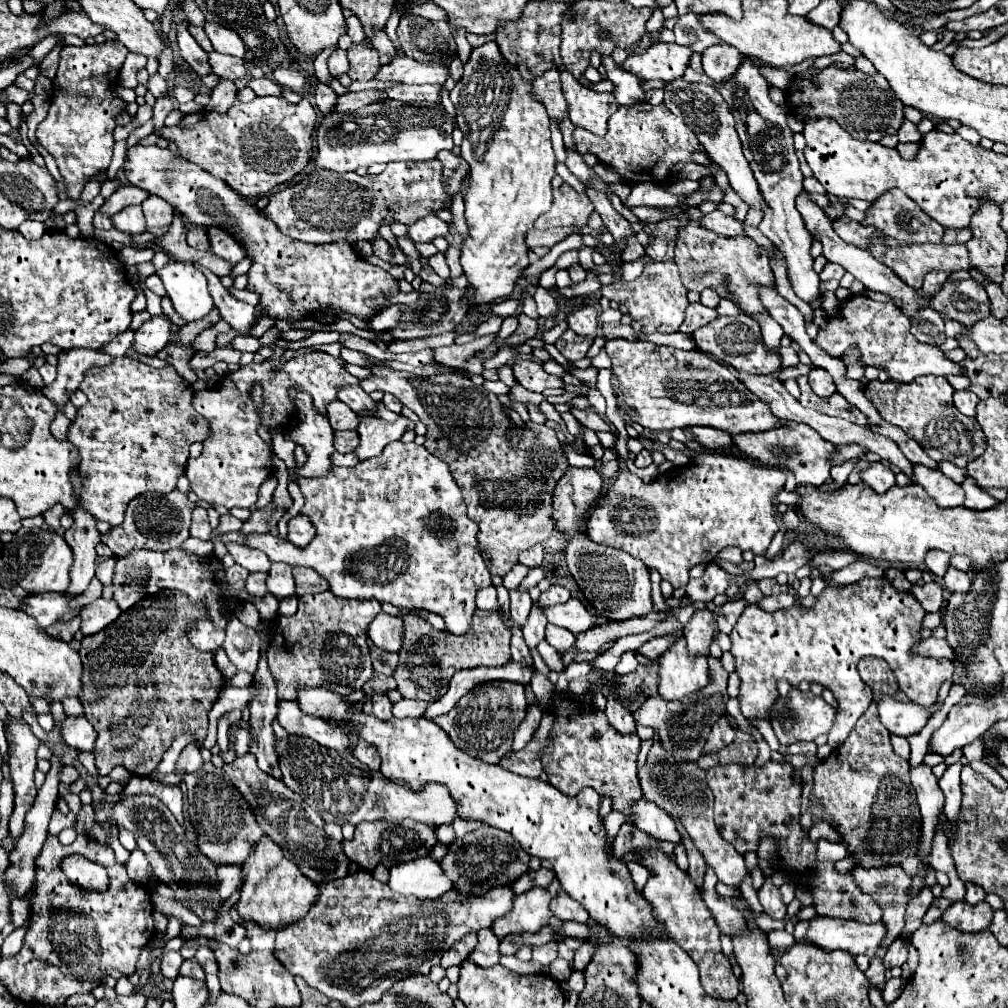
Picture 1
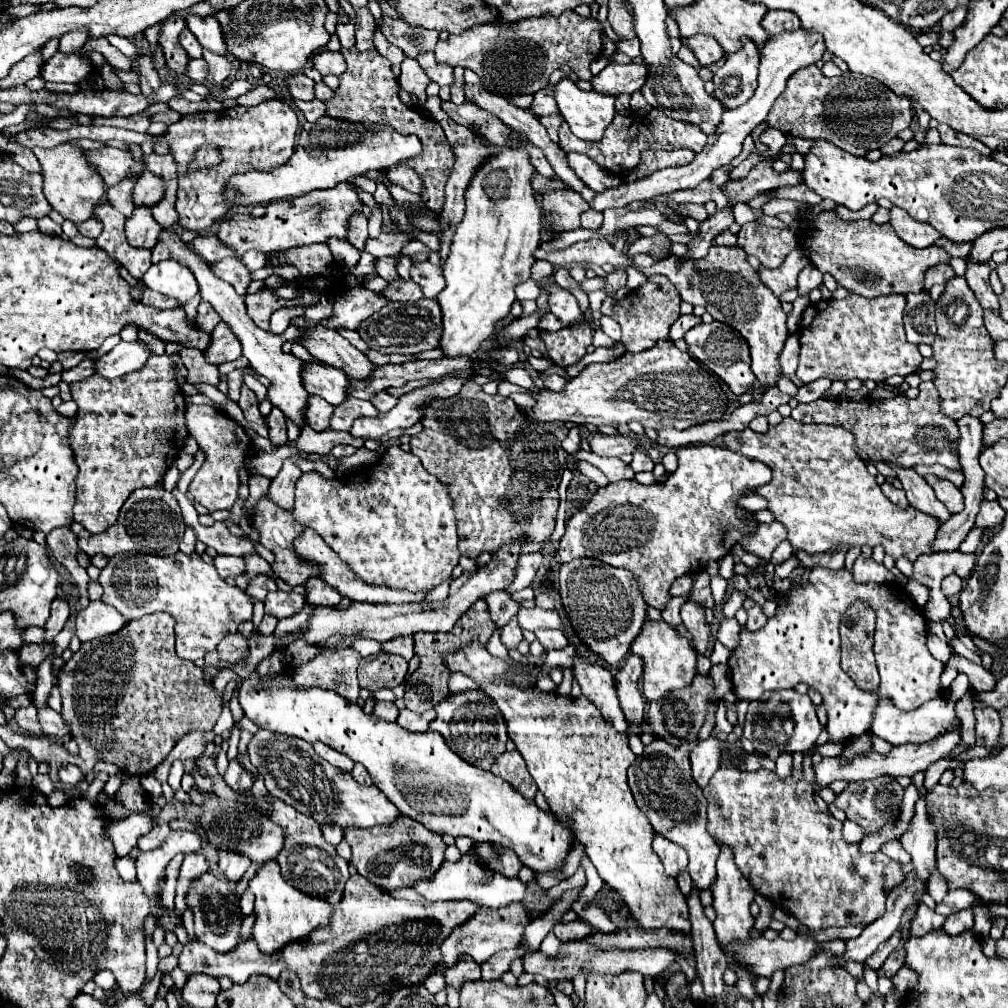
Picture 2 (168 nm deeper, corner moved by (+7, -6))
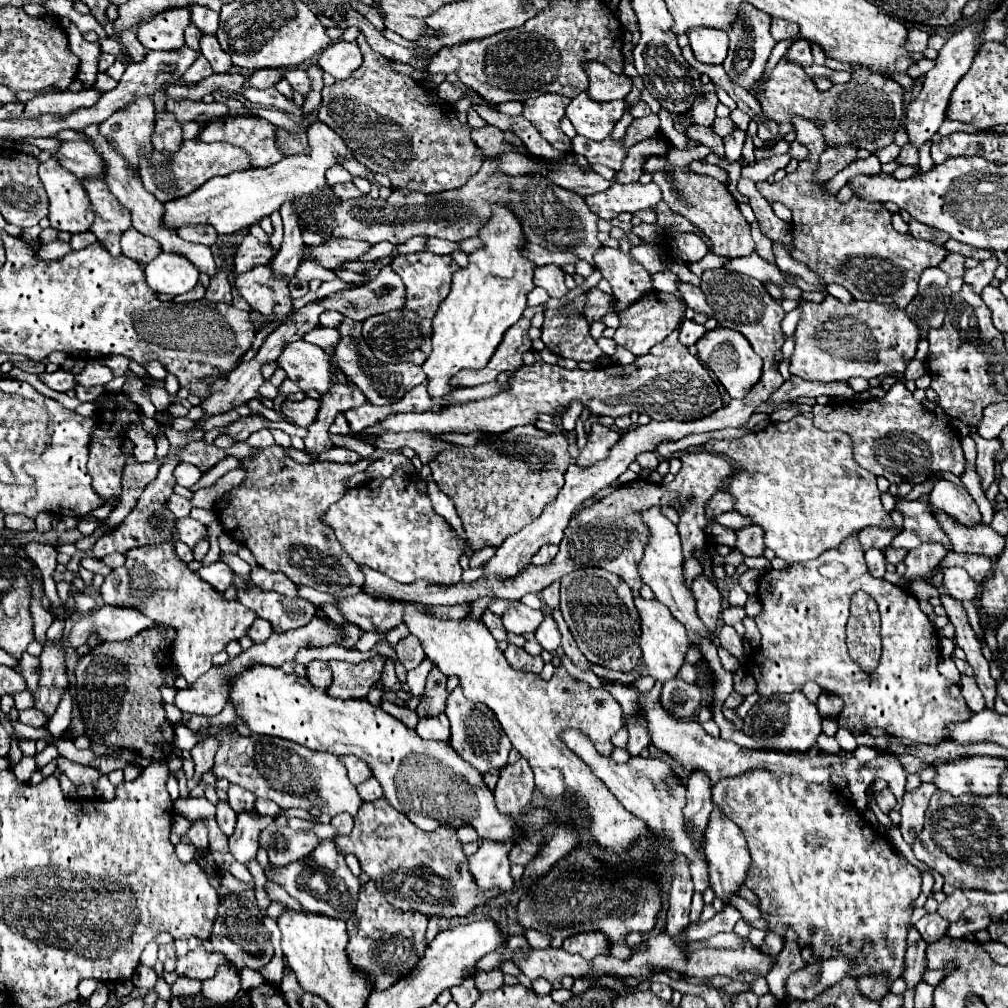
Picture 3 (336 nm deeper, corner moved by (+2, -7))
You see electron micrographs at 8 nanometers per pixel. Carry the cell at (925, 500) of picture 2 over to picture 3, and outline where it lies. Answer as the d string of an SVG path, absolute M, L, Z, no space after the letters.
M922 495L918 497L920 503L924 503L936 517L936 521L940 523L942 531L948 535L954 551L958 553L978 553L978 555L986 555L986 557L994 557L1000 553L1000 547L1004 547L1004 537L998 535L996 531L992 531L988 525L962 525L956 523L956 519L952 519L950 515L944 515L944 511L936 511L930 501L930 495Z

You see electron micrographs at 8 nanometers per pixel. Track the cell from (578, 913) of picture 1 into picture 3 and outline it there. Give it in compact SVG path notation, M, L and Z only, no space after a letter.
M600 931L574 933L562 945L562 949L566 949L568 953L578 953L584 959L594 959L596 955L608 951L608 947L610 947L610 943L604 937L604 933L600 933Z

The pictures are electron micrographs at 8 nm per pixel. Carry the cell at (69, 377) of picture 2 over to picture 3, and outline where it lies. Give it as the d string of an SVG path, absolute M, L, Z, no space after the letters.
M58 369L56 373L42 373L40 379L54 391L70 391L76 387L76 375L72 371L64 371L64 369Z

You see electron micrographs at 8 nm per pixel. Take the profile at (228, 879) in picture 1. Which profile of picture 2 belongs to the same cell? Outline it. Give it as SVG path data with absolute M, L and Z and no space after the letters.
M219 850L219 868L231 882L241 880L249 864L251 860L245 854L235 854L233 850Z

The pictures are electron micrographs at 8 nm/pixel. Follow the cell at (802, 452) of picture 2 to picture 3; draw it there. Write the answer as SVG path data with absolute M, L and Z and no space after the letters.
M798 415L788 423L770 423L764 431L748 433L742 439L710 439L704 449L710 453L722 453L732 461L736 473L726 489L736 497L736 511L752 517L752 521L766 533L766 547L788 563L816 559L824 551L836 549L846 537L862 531L864 527L876 525L886 529L894 523L890 513L882 507L876 477L854 461L852 439L844 431L816 429L810 419Z

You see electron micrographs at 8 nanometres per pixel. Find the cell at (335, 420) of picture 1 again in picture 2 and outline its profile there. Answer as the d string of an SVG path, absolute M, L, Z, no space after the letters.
M311 396L311 402L307 402L307 424L317 432L329 430L329 418L333 410L335 408L329 402L323 402L323 398Z

